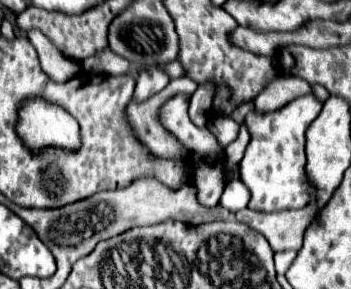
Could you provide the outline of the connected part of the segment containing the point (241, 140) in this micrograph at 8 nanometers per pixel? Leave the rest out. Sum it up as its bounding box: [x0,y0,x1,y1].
[226,124,250,162]

